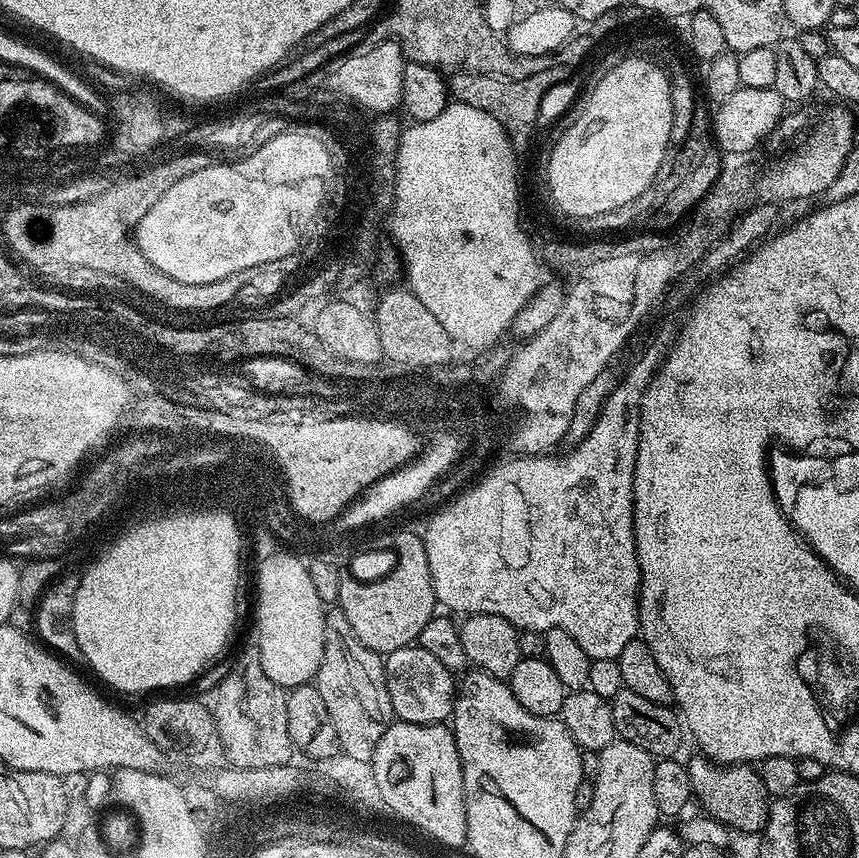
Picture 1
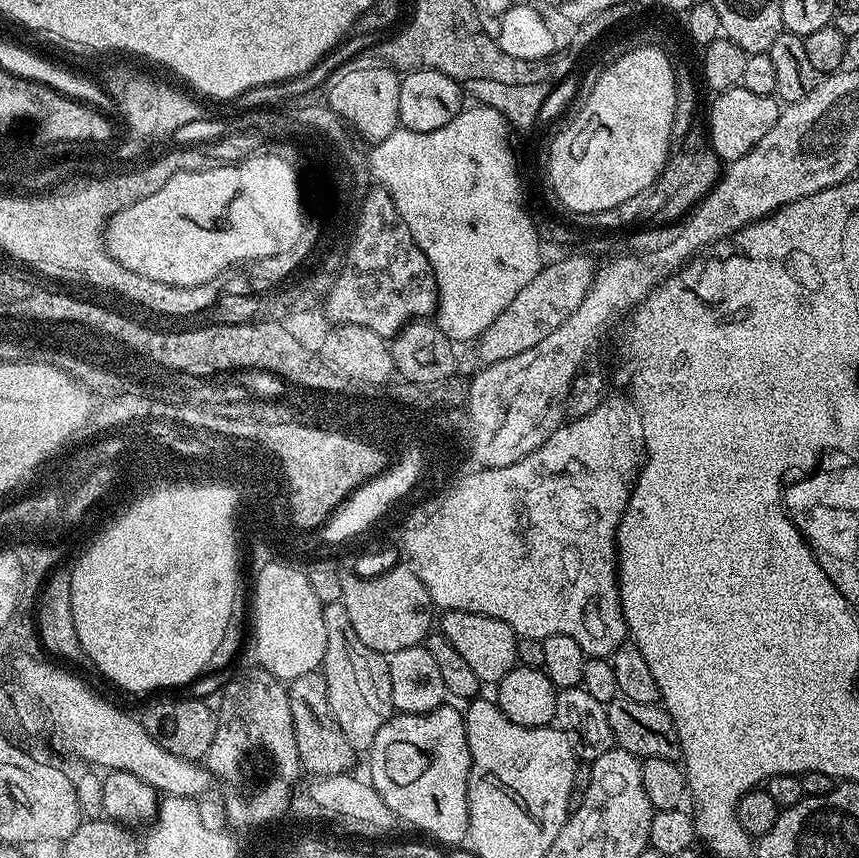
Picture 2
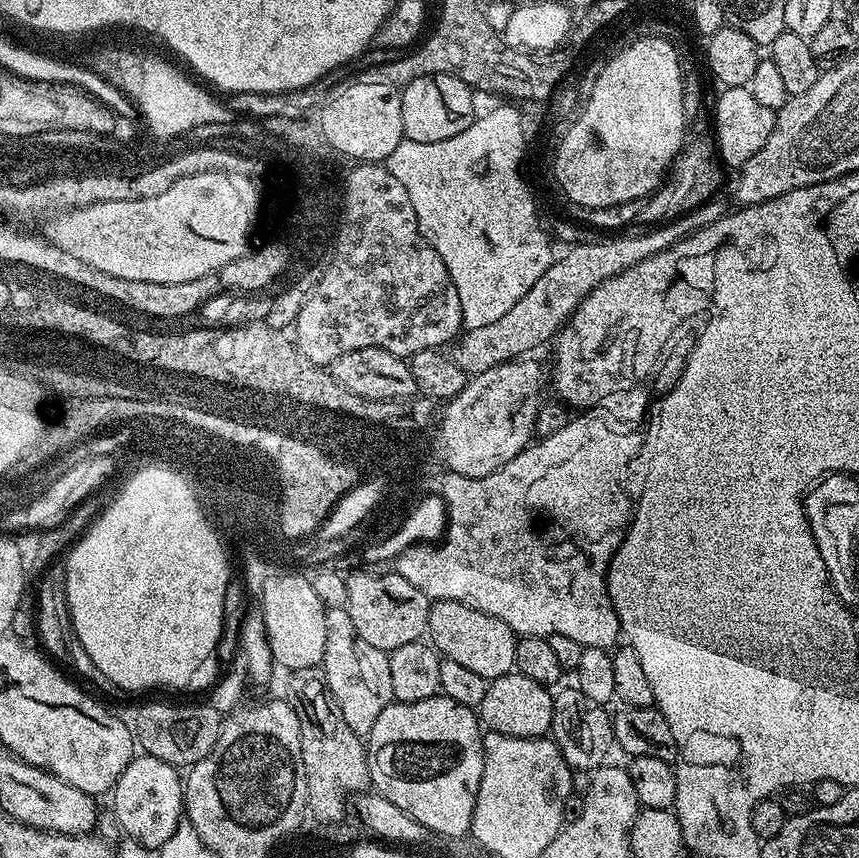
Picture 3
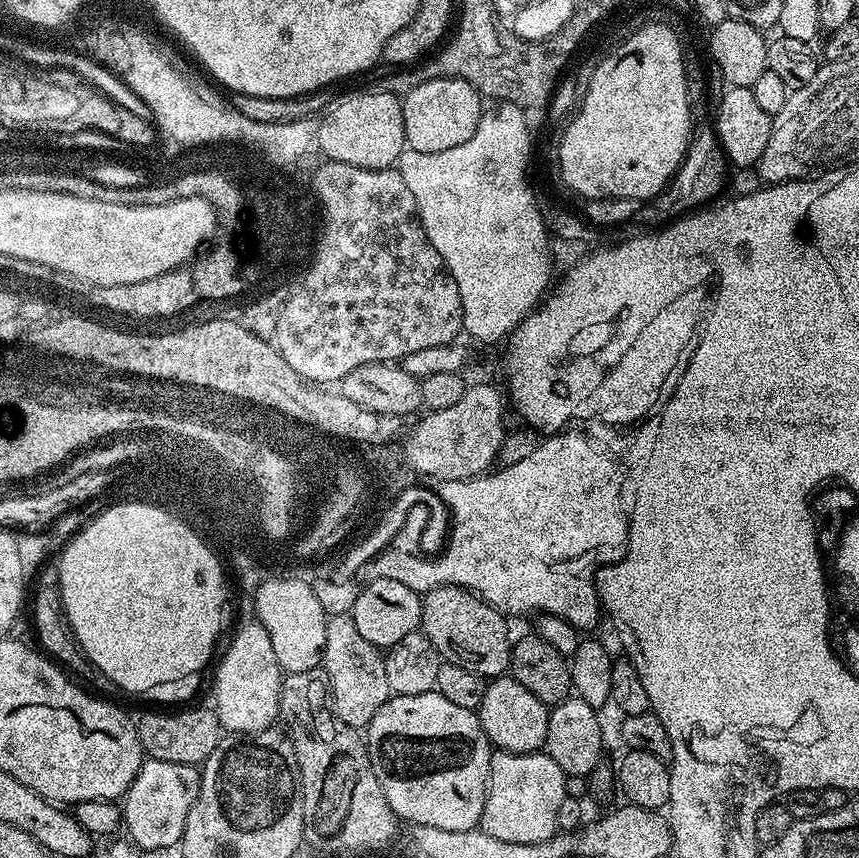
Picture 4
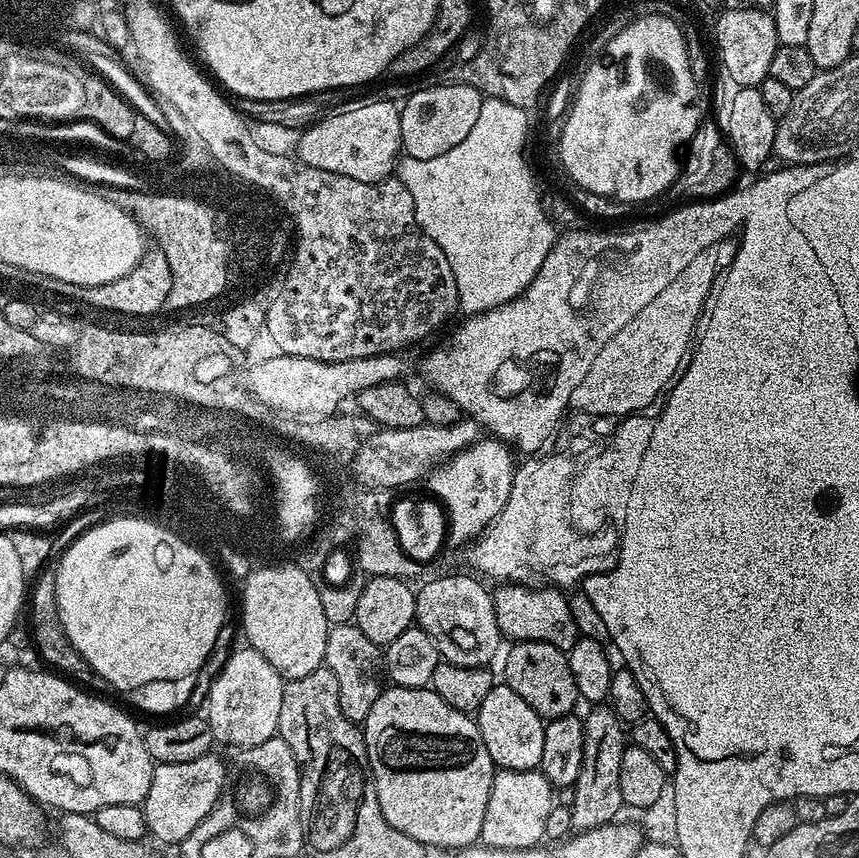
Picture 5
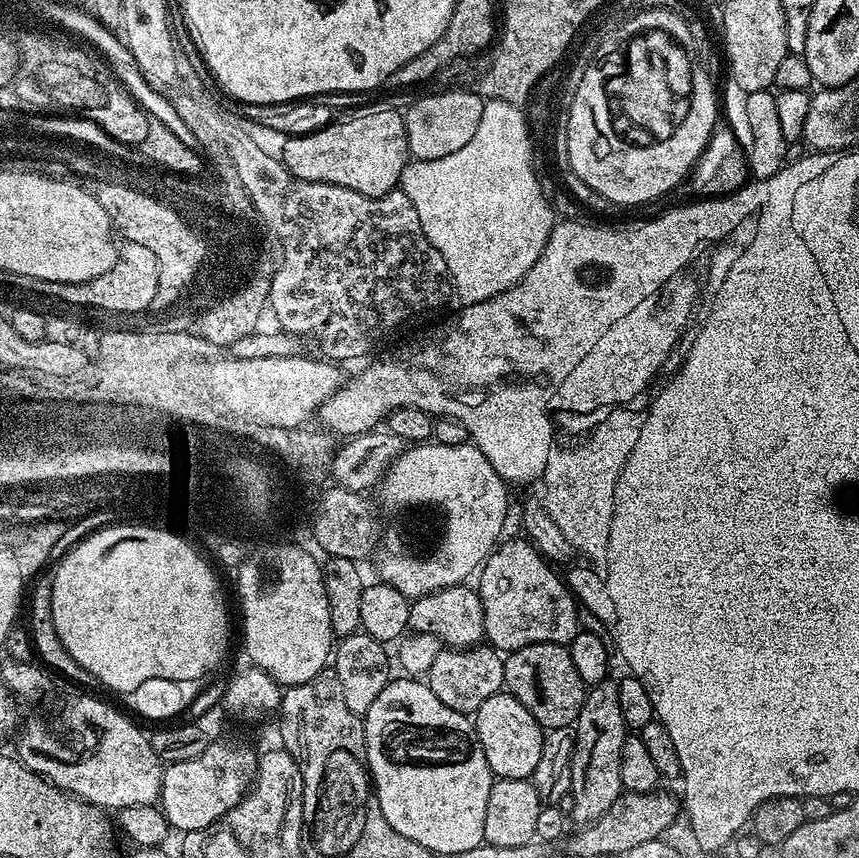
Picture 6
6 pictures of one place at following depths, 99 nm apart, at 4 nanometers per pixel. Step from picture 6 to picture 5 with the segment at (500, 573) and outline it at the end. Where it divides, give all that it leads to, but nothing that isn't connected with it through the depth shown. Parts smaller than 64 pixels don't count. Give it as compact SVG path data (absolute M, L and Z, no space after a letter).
M504 582L497 588L500 589L495 589L492 601L501 637L508 639L509 636L512 642L550 642L550 646L558 646L563 652L571 650L578 635L576 616L561 589L555 586L529 586L524 582Z

